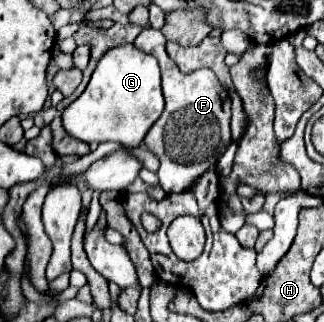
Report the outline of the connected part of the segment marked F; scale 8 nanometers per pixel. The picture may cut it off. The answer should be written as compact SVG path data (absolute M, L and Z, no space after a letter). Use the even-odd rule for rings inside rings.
M143 28L133 44L143 52L151 52L159 60L165 96L165 110L151 126L143 142L161 162L161 188L167 194L187 192L187 188L191 188L191 184L195 184L195 180L199 180L199 176L207 172L207 168L213 168L217 164L217 156L225 152L231 144L231 130L227 130L227 120L231 118L231 98L211 70L201 68L183 74L179 66L171 60L171 56L167 56L167 40L161 30Z

